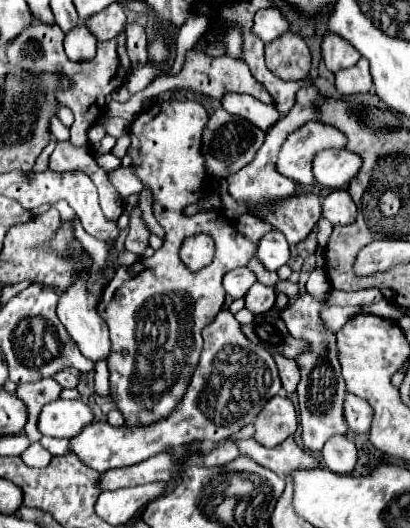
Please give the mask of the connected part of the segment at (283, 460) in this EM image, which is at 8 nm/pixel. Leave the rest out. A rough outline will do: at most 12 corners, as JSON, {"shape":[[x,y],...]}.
{"shape":[[254,438],[236,440],[240,454],[278,476],[294,468],[316,468],[314,454],[300,450],[294,438],[274,448]]}

